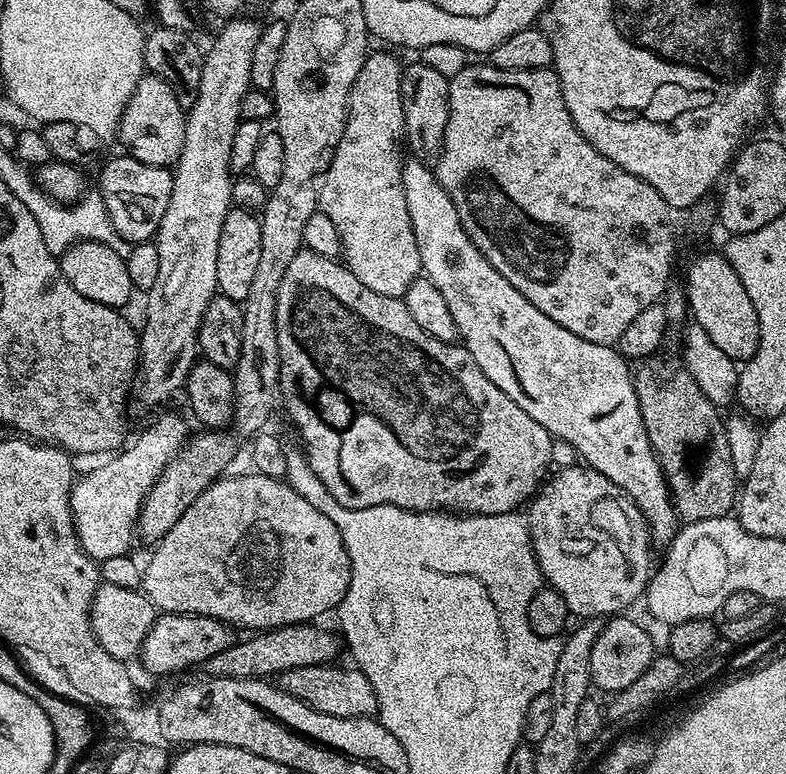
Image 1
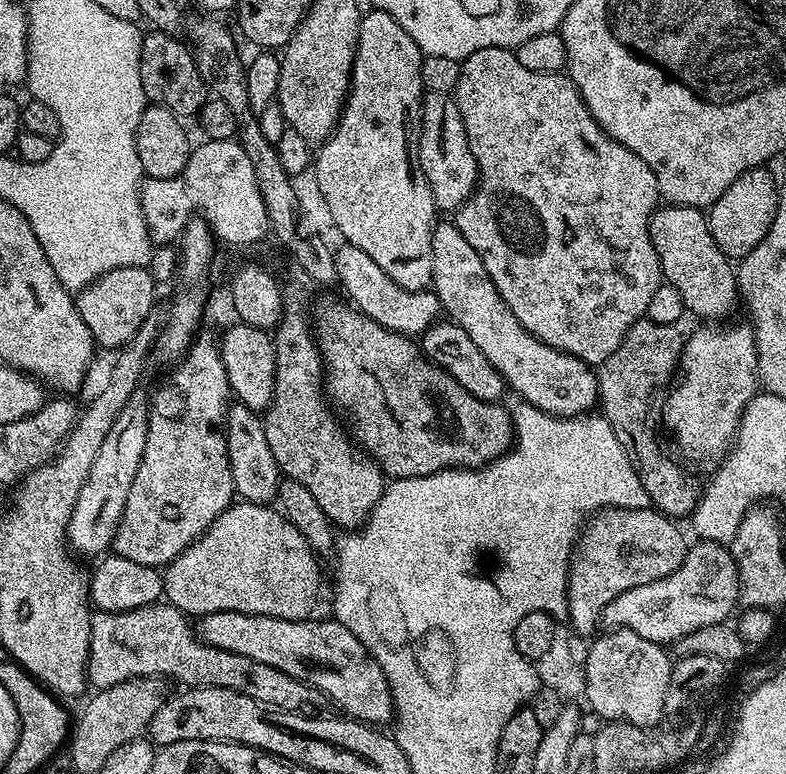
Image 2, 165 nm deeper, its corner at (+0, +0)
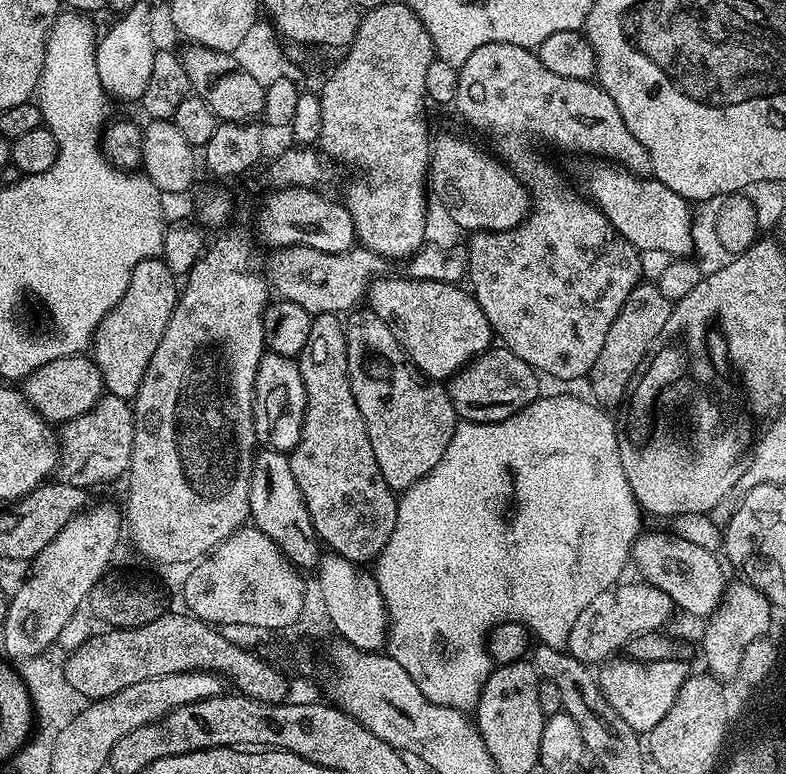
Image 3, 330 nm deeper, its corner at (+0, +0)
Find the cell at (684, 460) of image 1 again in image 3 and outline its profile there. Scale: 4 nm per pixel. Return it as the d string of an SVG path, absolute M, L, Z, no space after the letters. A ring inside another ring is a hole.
M656 283L637 284L630 298L622 306L618 318L614 318L614 326L610 326L606 342L602 342L602 351L586 377L587 383L592 383L590 396L597 405L612 410L620 399L620 403L625 399L638 369L652 350L652 343L660 338L662 326L666 326L666 318L670 318L672 313L672 306L673 301L668 300L662 290L658 290Z

